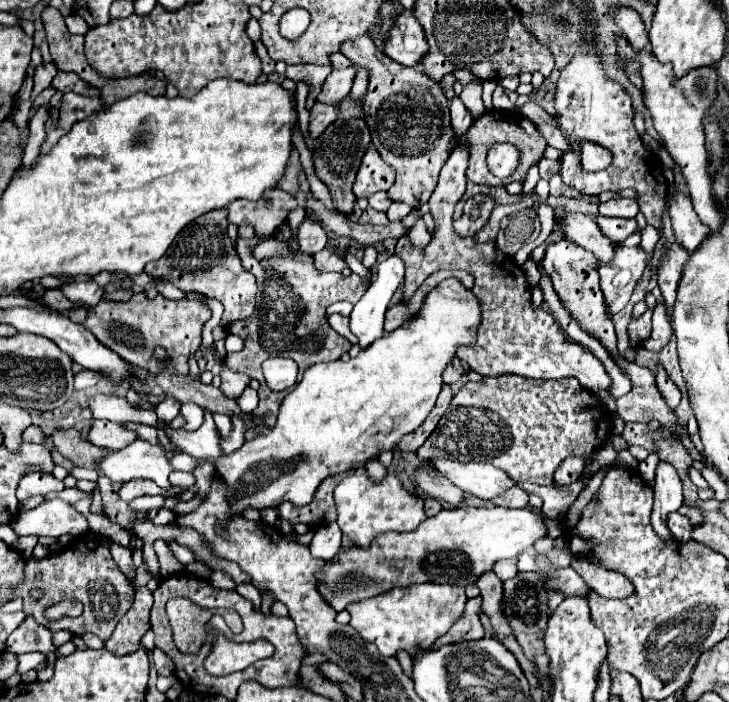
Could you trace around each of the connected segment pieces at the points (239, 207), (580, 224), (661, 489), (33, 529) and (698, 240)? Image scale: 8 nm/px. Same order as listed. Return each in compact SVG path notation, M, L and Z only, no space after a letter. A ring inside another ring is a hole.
M276 188L268 190L258 202L234 200L228 206L228 222L236 226L252 226L256 230L256 238L262 242L268 240L276 232L276 228L288 222L288 214L296 206L298 202L294 194Z
M564 212L564 214L560 214L560 224L562 224L562 230L568 236L568 240L590 250L600 262L604 262L604 264L612 262L616 246L604 234L600 234L600 228L598 228L594 216L590 218L586 214Z
M668 462L658 464L656 478L654 478L654 508L652 508L652 528L656 528L656 534L662 540L670 540L672 532L666 524L668 514L676 512L684 504L682 496L682 482L674 466Z
M46 500L40 506L22 512L14 520L14 532L18 536L52 536L60 538L64 534L70 536L82 536L88 532L88 520L84 514L74 510L64 500Z
M676 192L672 196L670 216L676 242L684 246L688 252L696 252L696 248L700 248L700 244L712 234L712 230L706 224L700 224L696 210L690 204L690 198L682 192Z

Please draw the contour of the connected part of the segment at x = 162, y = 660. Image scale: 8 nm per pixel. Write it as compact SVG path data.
M156 648L152 653L158 675L160 676L172 675L175 670L172 660L158 648Z

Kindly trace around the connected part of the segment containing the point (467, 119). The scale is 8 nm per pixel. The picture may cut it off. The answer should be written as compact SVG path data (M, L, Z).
M454 98L450 102L450 124L452 124L452 130L456 132L456 140L472 126L472 116L460 98Z

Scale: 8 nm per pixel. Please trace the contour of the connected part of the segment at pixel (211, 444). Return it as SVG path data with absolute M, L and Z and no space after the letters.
M204 410L204 424L196 432L184 432L184 430L166 430L172 444L178 444L188 452L190 456L196 456L198 460L216 464L224 452L220 452L220 434L214 424L212 414Z

